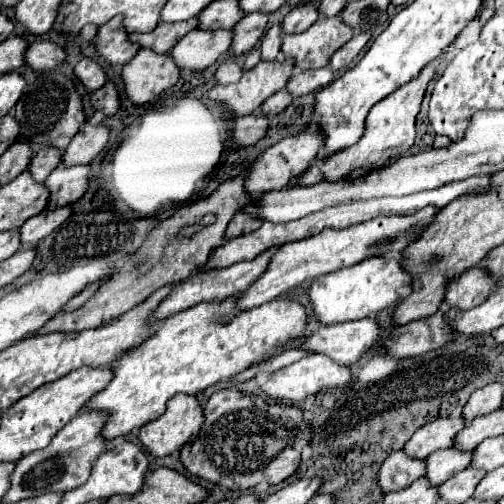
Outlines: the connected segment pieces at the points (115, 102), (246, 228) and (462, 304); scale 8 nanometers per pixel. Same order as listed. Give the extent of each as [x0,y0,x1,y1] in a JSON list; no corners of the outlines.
[[91,82,121,116],[225,212,261,240],[445,266,497,310]]

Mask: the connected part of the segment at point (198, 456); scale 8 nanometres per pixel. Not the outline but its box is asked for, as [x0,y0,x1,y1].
[181,388,311,490]

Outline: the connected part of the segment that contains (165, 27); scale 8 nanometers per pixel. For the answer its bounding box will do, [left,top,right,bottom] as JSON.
[131,18,199,52]

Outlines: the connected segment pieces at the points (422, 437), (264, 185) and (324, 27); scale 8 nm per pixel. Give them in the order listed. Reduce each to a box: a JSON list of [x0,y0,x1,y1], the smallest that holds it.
[[405,416,467,458],[243,132,323,194],[281,16,353,70]]

